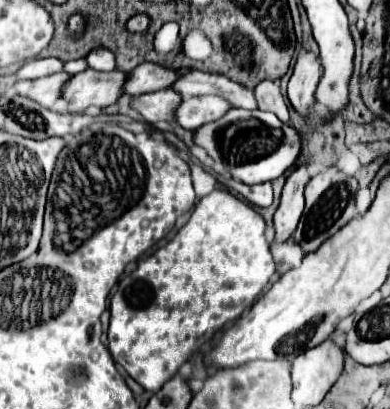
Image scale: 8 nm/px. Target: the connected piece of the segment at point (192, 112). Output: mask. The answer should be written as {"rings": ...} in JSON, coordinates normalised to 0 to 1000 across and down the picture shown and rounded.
{"rings":[[[564,232],[482,237],[456,262],[456,306],[472,315],[508,315],[574,286],[595,267],[595,252]]]}

